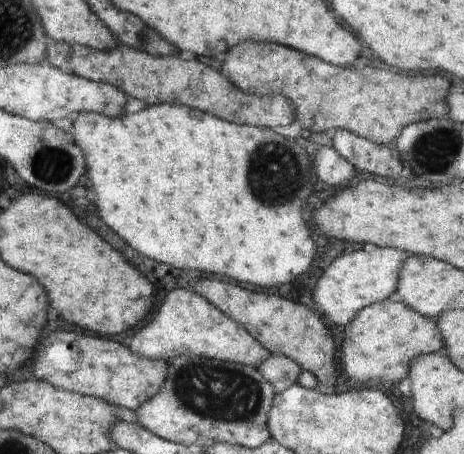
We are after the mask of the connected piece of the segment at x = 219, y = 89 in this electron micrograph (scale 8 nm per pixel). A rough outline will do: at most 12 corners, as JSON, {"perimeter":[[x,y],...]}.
{"perimeter":[[72,45],[79,77],[262,128],[288,98],[242,92],[190,55]]}

